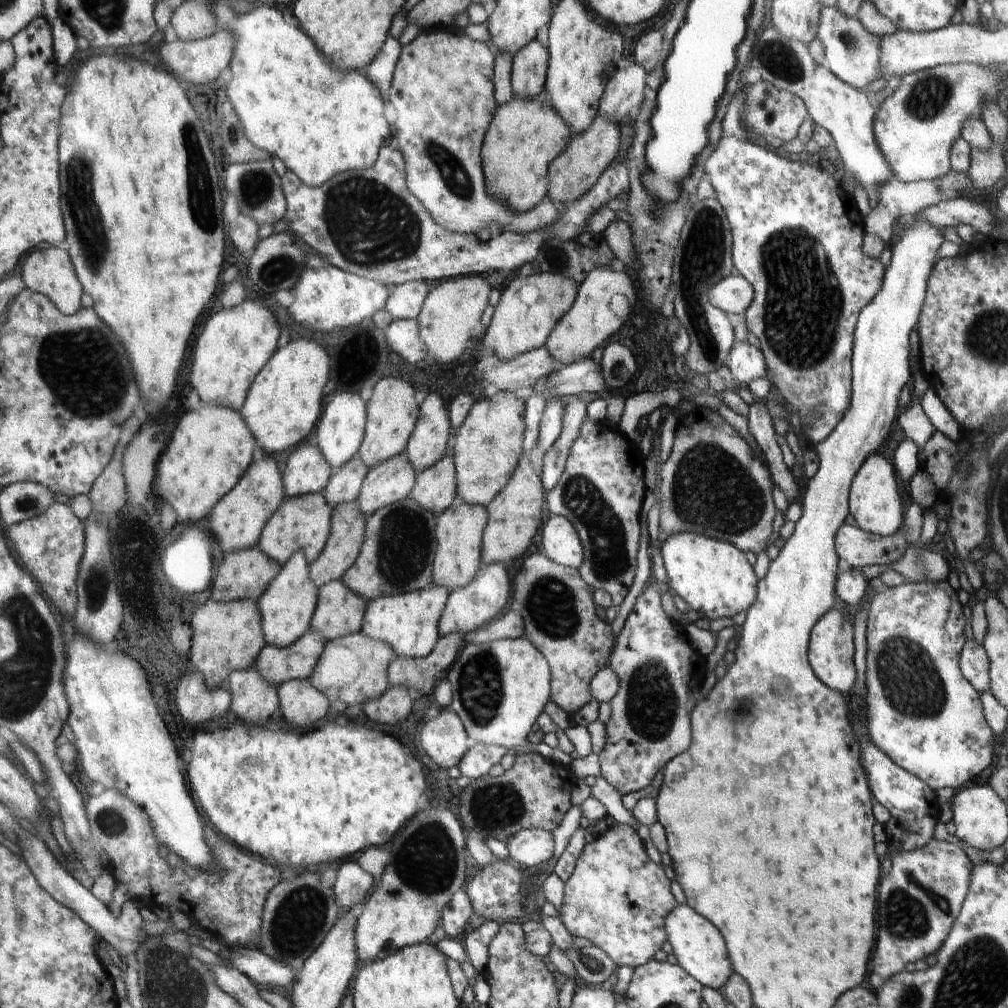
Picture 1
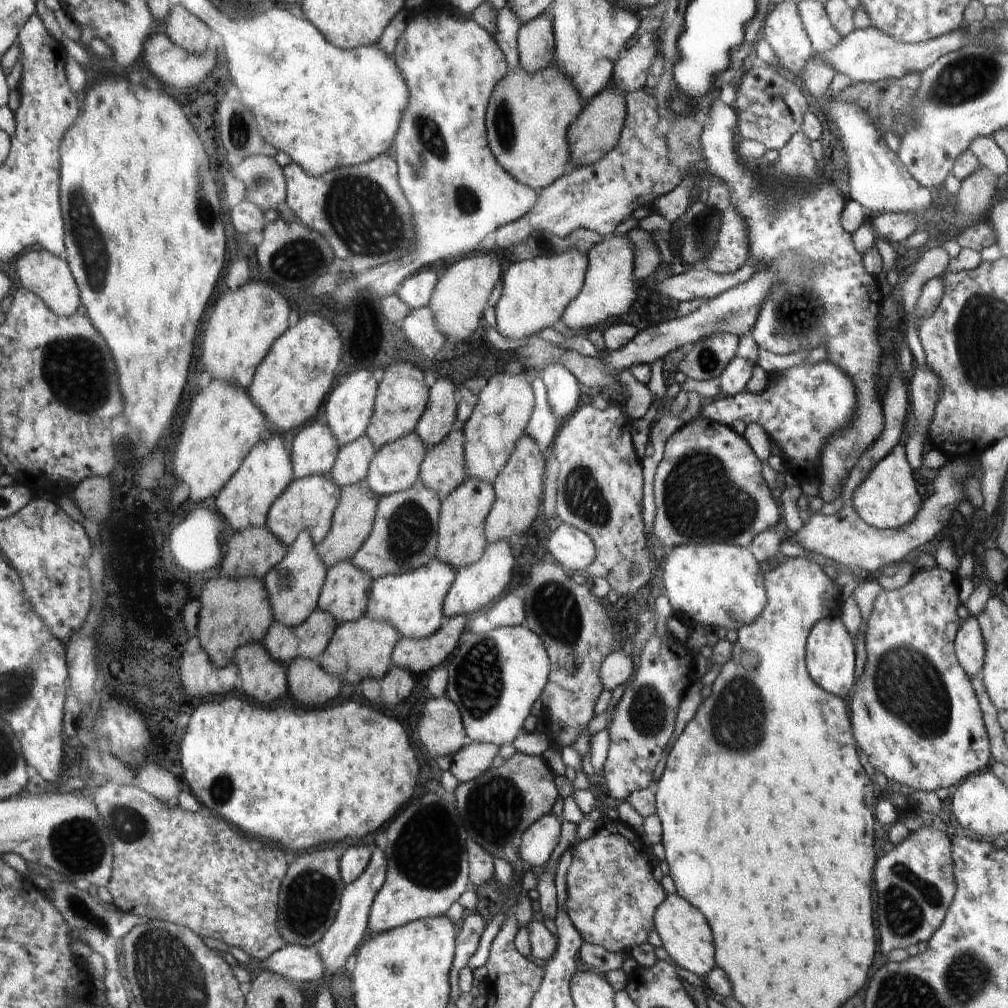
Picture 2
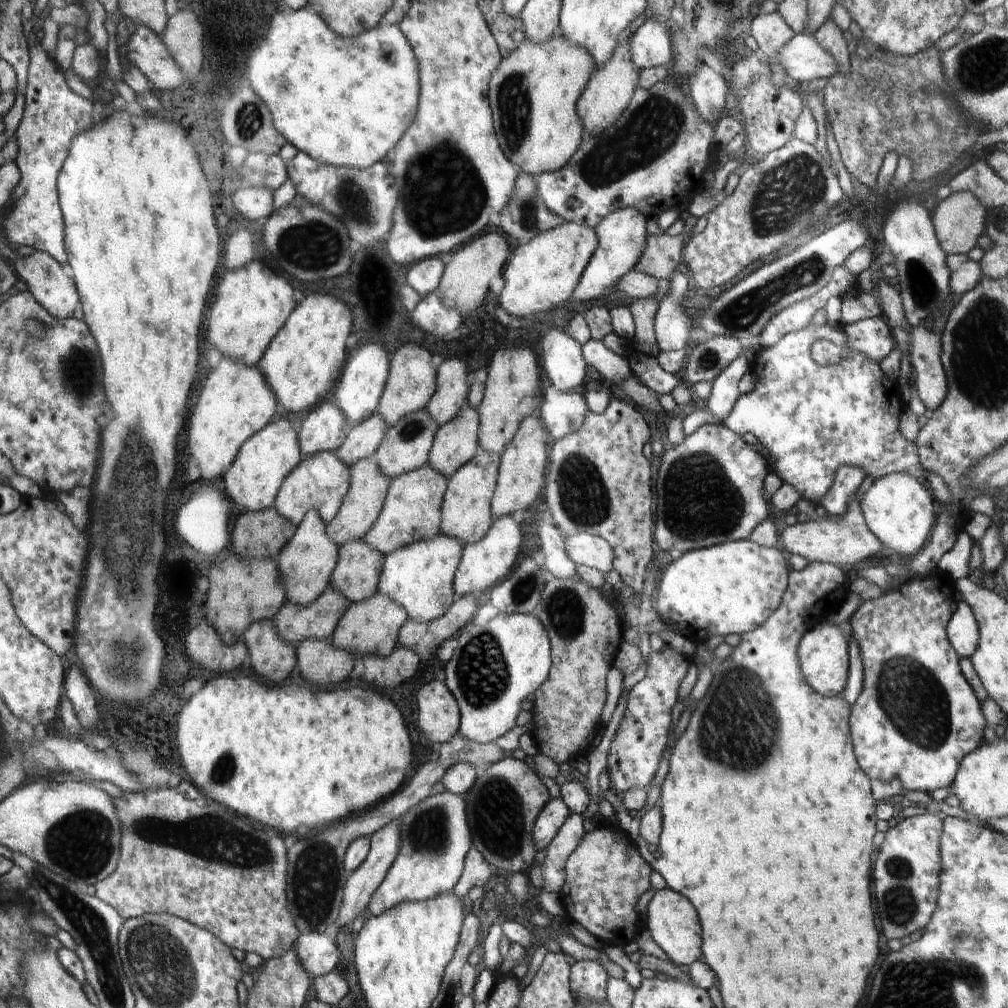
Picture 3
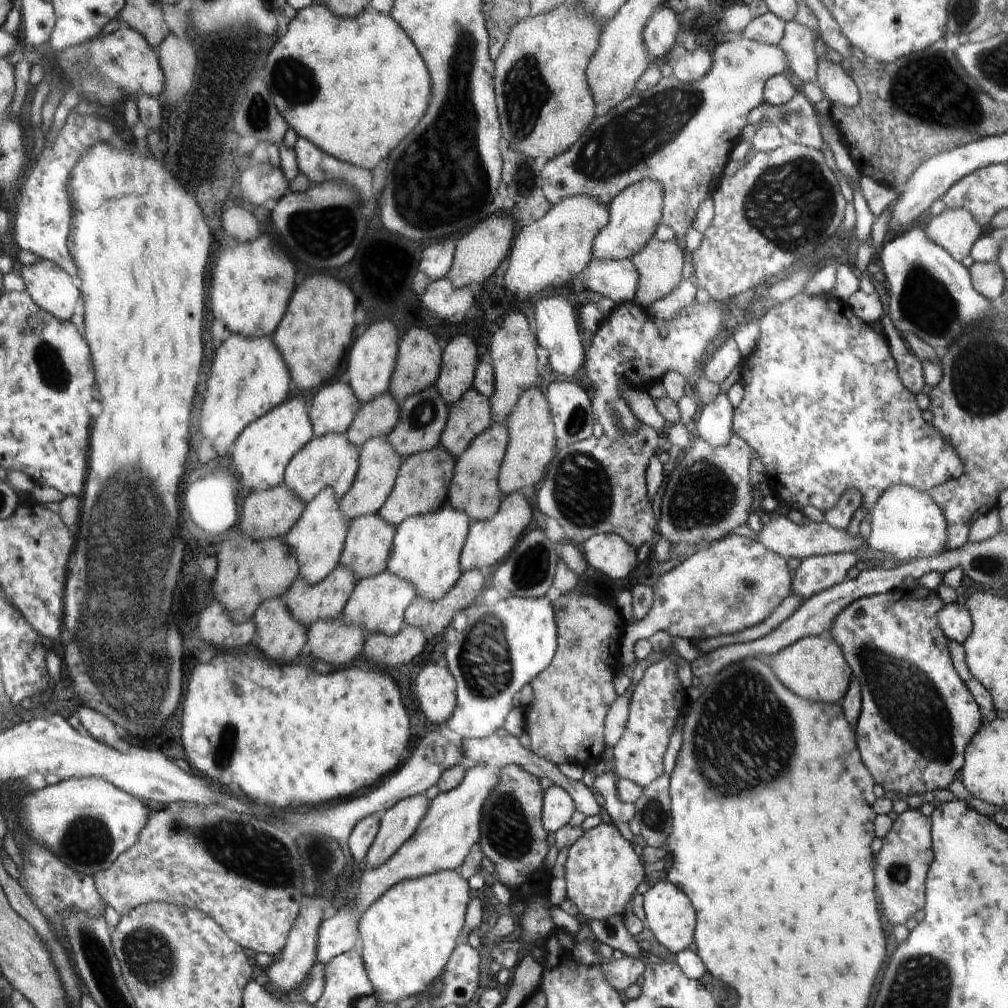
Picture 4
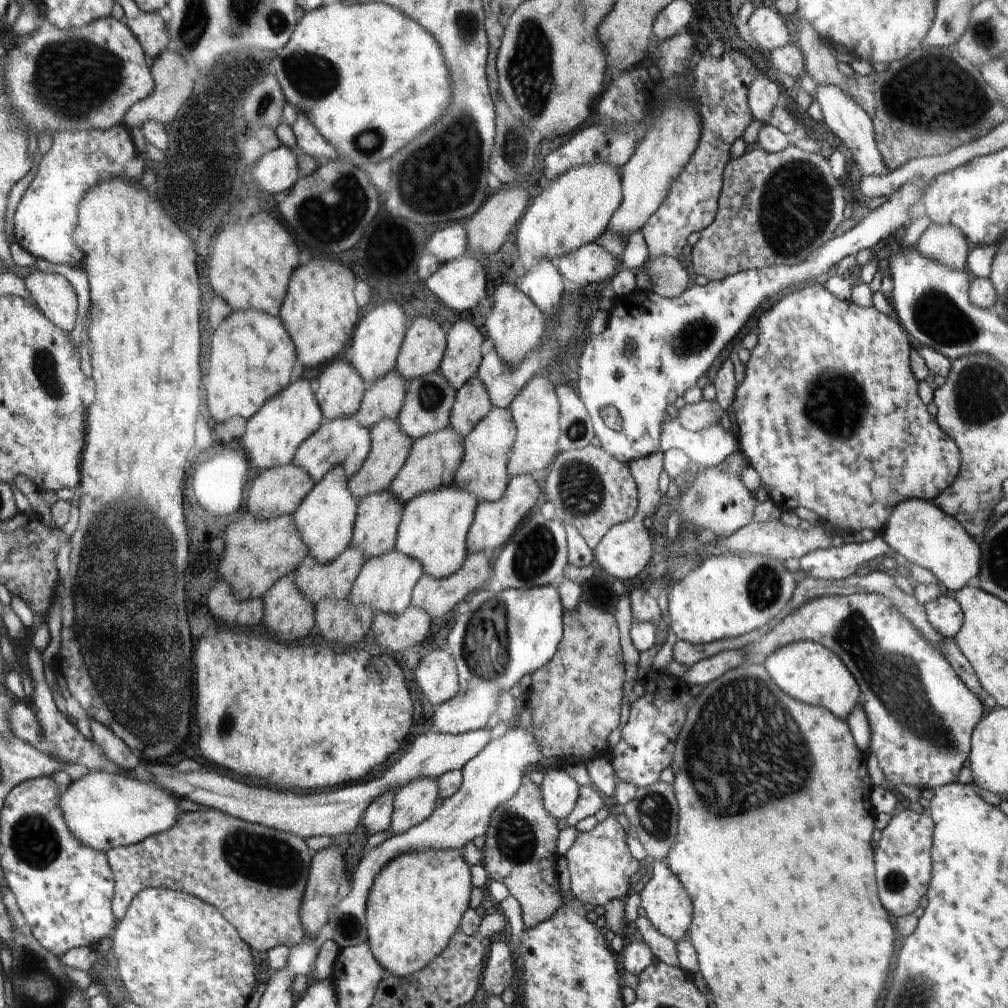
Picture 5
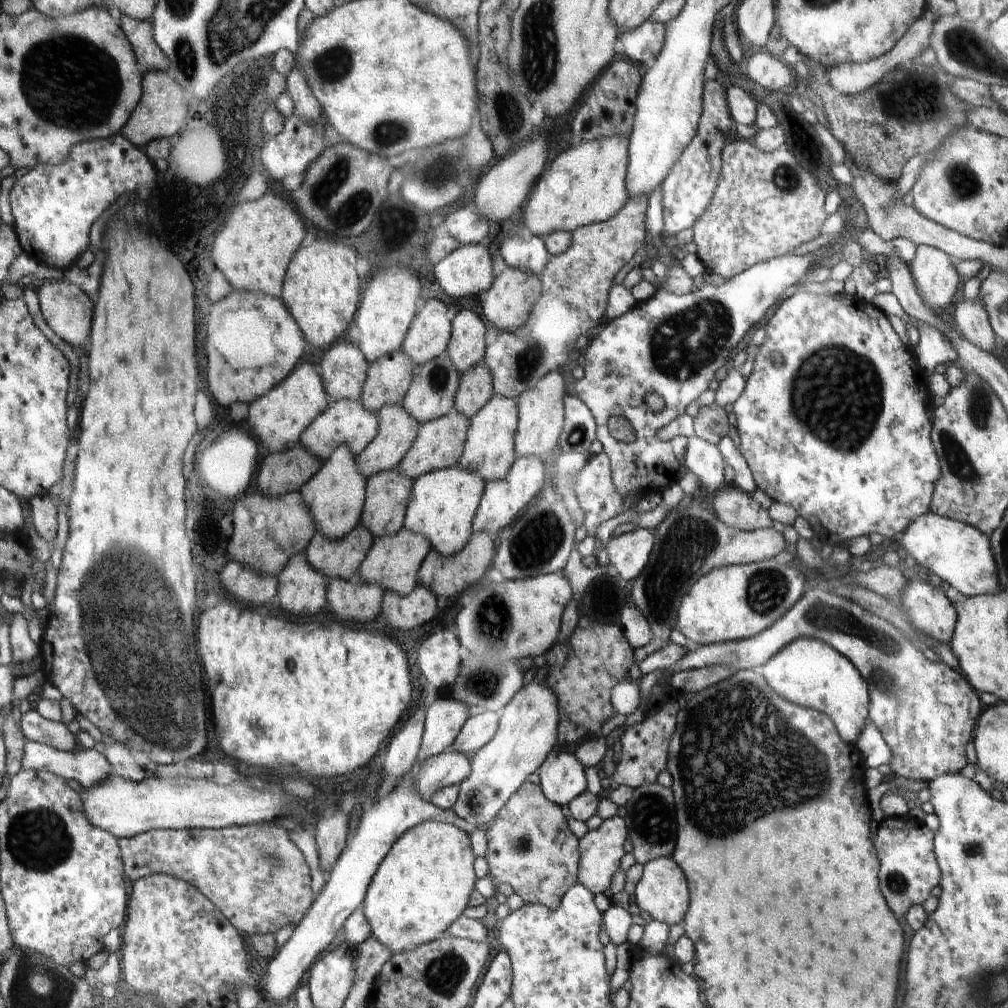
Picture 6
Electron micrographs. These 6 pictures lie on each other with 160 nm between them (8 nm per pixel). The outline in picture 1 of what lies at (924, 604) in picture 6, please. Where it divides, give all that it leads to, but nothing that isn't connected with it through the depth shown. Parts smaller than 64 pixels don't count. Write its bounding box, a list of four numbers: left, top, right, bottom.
[959,640,990,694]

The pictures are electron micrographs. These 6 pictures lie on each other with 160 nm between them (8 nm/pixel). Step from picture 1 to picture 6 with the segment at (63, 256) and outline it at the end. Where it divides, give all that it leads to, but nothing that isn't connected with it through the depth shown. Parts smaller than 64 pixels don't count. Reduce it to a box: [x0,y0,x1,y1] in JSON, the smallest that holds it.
[35,278,92,353]

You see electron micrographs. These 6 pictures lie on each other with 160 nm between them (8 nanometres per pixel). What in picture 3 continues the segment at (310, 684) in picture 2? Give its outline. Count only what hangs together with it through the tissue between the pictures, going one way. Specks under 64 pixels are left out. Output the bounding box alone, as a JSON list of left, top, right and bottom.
[297,639,354,686]

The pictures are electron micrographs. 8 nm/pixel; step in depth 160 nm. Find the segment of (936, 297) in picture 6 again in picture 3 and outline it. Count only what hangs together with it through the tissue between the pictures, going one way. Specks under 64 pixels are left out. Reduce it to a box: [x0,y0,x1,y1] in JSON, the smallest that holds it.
[931,191,988,254]

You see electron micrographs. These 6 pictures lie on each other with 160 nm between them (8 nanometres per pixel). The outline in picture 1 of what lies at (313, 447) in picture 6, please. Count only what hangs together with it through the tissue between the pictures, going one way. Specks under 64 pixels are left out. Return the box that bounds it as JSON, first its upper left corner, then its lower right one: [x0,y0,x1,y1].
[257,492,333,565]

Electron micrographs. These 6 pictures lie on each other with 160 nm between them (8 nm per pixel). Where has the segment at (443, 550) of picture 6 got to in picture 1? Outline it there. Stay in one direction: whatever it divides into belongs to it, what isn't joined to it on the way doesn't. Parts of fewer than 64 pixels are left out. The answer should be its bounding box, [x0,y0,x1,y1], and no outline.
[361,584,450,657]

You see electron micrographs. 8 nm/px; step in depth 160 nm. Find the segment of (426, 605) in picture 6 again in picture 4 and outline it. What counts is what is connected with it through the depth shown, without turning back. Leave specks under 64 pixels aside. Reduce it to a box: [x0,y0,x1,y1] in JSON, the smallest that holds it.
[362,624,430,669]

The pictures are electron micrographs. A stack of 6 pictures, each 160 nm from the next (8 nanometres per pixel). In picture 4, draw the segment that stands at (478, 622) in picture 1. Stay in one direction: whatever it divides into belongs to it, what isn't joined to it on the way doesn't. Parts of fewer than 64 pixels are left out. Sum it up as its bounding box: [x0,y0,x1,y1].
[459,492,532,574]

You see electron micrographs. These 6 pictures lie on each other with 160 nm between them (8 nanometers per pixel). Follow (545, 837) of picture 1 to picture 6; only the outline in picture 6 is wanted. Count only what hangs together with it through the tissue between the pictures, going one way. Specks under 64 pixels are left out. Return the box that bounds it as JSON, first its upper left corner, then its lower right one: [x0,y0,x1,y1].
[537,749,587,807]

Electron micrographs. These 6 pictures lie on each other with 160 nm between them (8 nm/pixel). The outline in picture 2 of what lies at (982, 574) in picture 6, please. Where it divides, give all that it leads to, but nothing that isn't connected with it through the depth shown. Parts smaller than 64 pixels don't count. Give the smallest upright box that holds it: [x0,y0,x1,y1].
[852,444,923,530]

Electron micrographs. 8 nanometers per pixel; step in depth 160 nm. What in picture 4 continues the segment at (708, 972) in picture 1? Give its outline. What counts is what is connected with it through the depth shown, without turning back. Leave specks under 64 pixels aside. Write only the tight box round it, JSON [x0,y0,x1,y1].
[643,880,697,958]

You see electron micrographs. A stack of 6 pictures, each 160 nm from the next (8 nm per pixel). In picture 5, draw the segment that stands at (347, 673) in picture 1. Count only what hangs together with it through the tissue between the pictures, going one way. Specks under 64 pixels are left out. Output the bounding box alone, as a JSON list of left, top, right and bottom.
[349,550,423,615]

